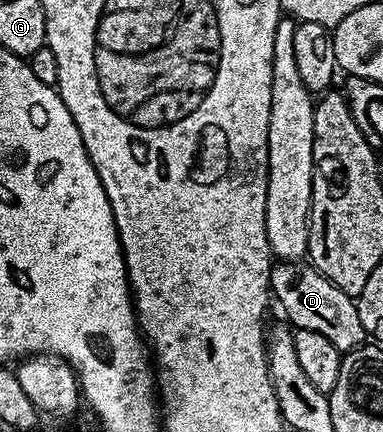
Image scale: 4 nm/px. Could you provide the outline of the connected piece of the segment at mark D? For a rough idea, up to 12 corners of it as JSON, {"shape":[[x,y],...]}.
{"shape":[[311,264],[269,271],[290,327],[342,352],[366,341],[354,295]]}

